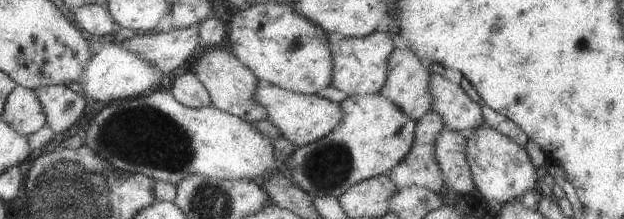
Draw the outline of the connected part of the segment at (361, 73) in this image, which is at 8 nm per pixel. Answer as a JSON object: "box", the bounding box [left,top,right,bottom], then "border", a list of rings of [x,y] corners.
{"box":[333,32,394,96],"border":[[[374,32],[367,37],[343,38],[333,43],[334,83],[333,87],[350,96],[379,94],[388,80],[388,62],[394,45],[387,33]]]}

